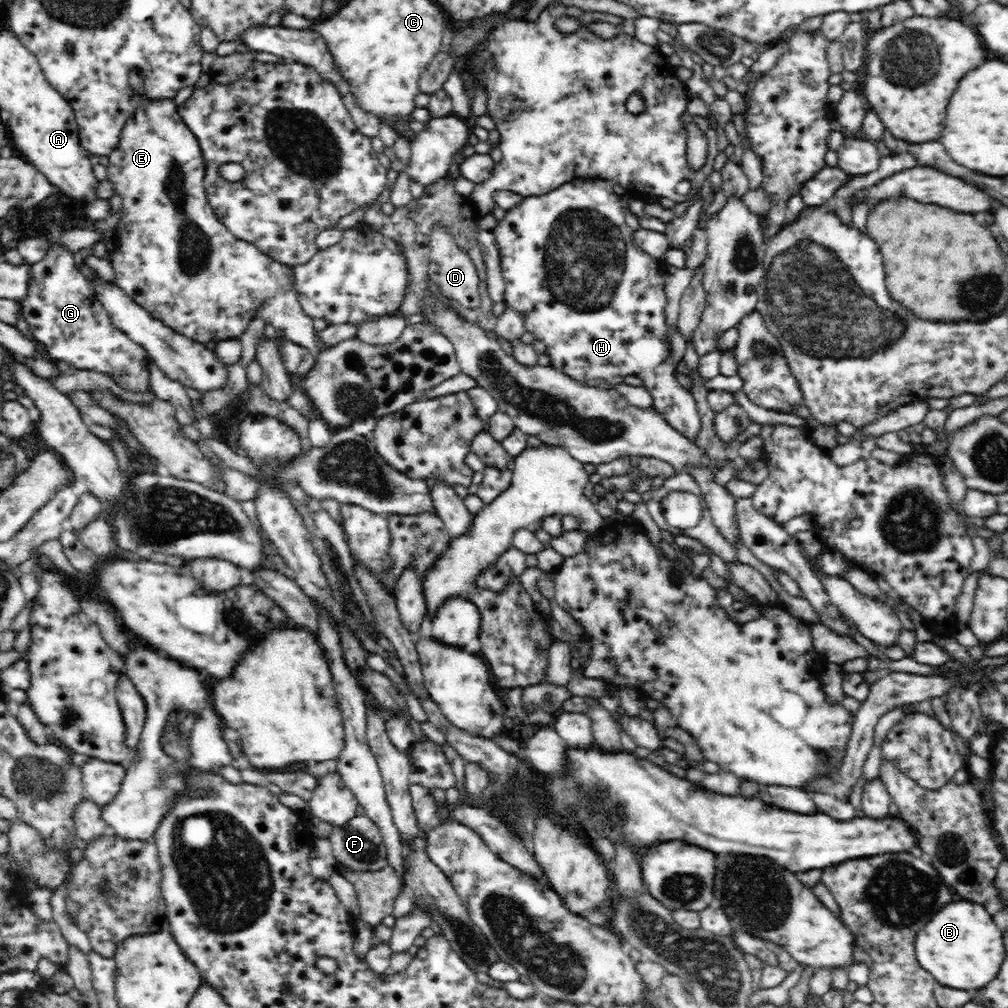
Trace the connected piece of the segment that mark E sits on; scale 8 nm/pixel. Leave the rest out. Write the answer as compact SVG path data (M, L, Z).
M142 99L134 115L127 120L123 126L123 131L119 136L119 144L108 155L107 179L114 188L114 195L122 197L121 212L122 218L115 227L119 238L119 244L113 251L108 252L107 256L111 260L111 265L115 274L115 283L126 291L126 294L132 300L145 308L156 320L161 320L166 326L173 328L178 334L184 335L190 340L200 343L207 343L209 340L228 340L228 338L238 338L254 320L254 316L259 316L265 324L274 326L285 334L285 338L292 342L308 348L312 354L316 355L326 349L323 346L323 340L319 339L319 333L314 328L311 316L308 316L302 309L298 300L297 292L294 288L294 278L292 276L292 267L284 265L279 261L274 261L272 257L264 254L256 245L247 240L236 238L232 232L222 224L217 217L214 209L208 201L204 186L204 157L200 150L200 143L196 135L192 134L190 127L182 120L178 112L178 105L173 99L160 99L156 102L150 102L148 99Z

